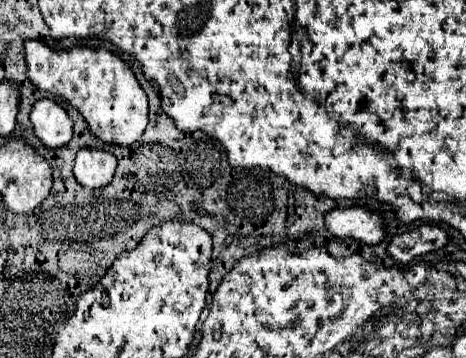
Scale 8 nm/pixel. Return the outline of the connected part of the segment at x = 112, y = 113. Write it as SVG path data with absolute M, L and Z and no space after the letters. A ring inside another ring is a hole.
M43 39L25 41L27 73L33 85L67 99L89 123L93 135L105 143L131 145L147 127L149 109L147 95L135 79L133 69L105 47L73 45L69 49L53 49Z

